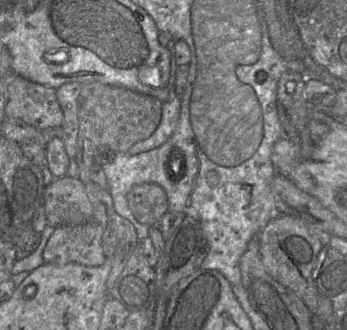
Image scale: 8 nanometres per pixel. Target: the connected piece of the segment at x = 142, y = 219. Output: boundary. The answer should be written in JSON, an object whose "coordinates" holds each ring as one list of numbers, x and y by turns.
{"coordinates":[[154,183,133,186,126,199,134,218,143,225,157,226,160,218,168,212,167,194]]}

